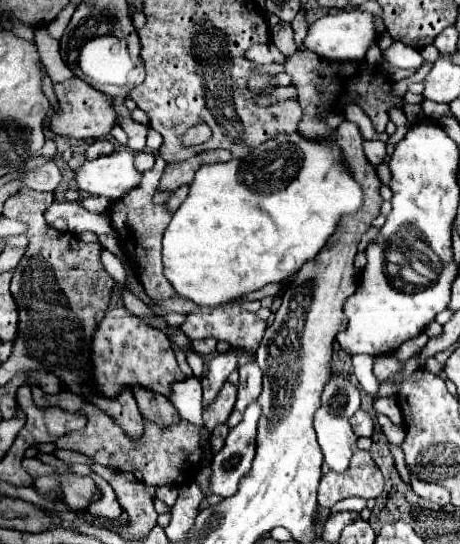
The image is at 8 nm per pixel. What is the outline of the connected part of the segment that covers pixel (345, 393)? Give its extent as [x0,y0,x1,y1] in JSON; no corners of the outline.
[314,374,360,472]

